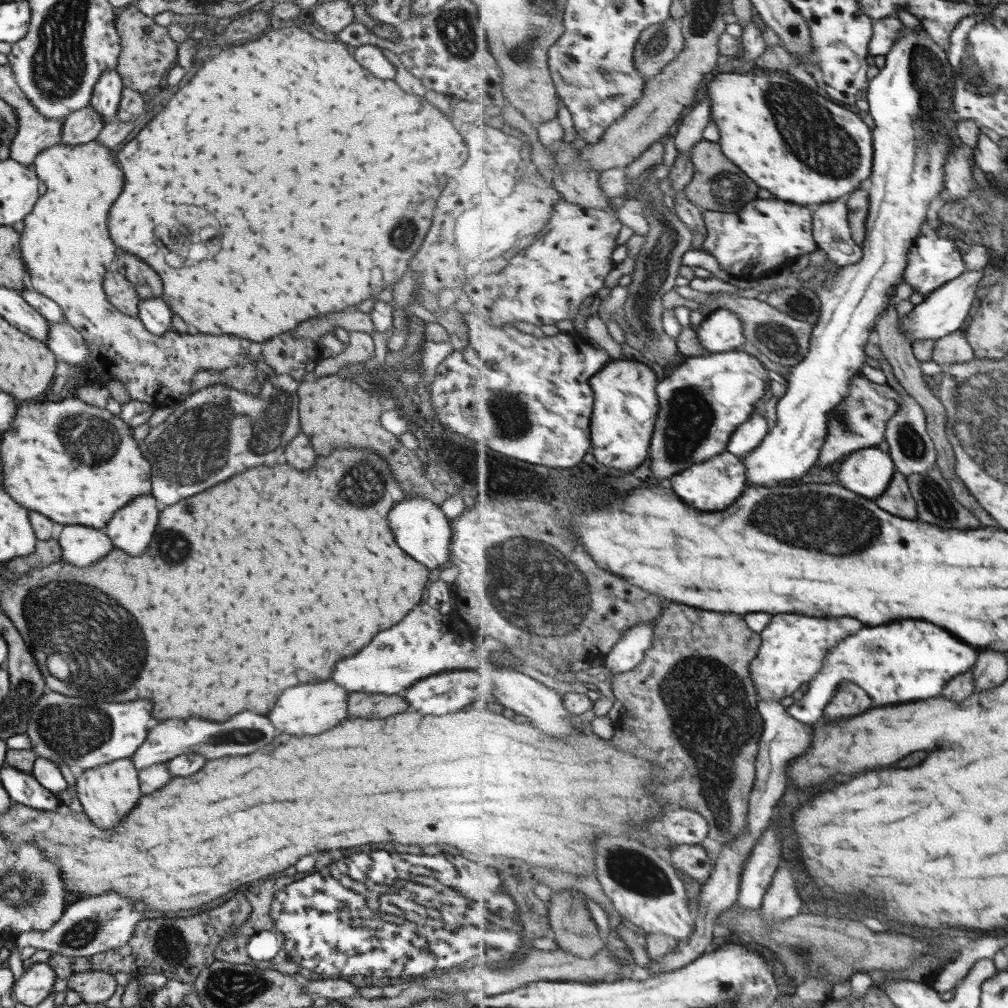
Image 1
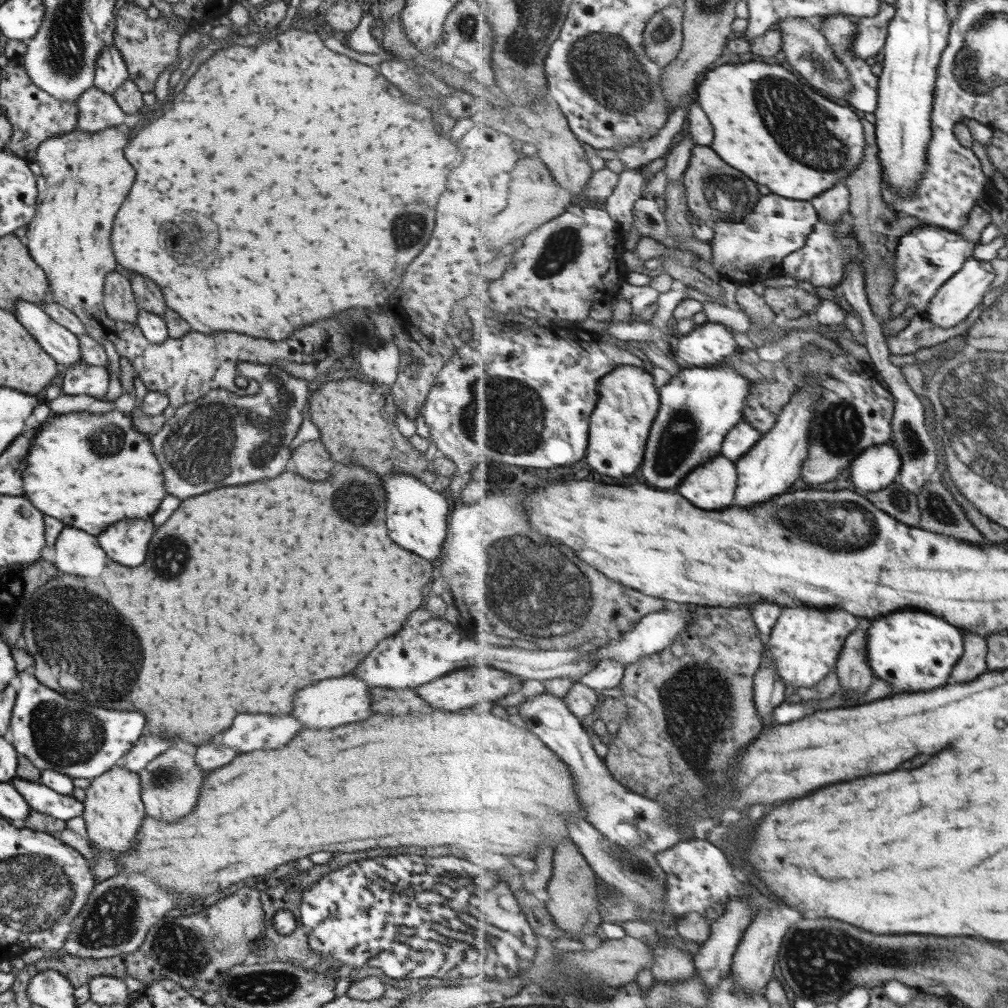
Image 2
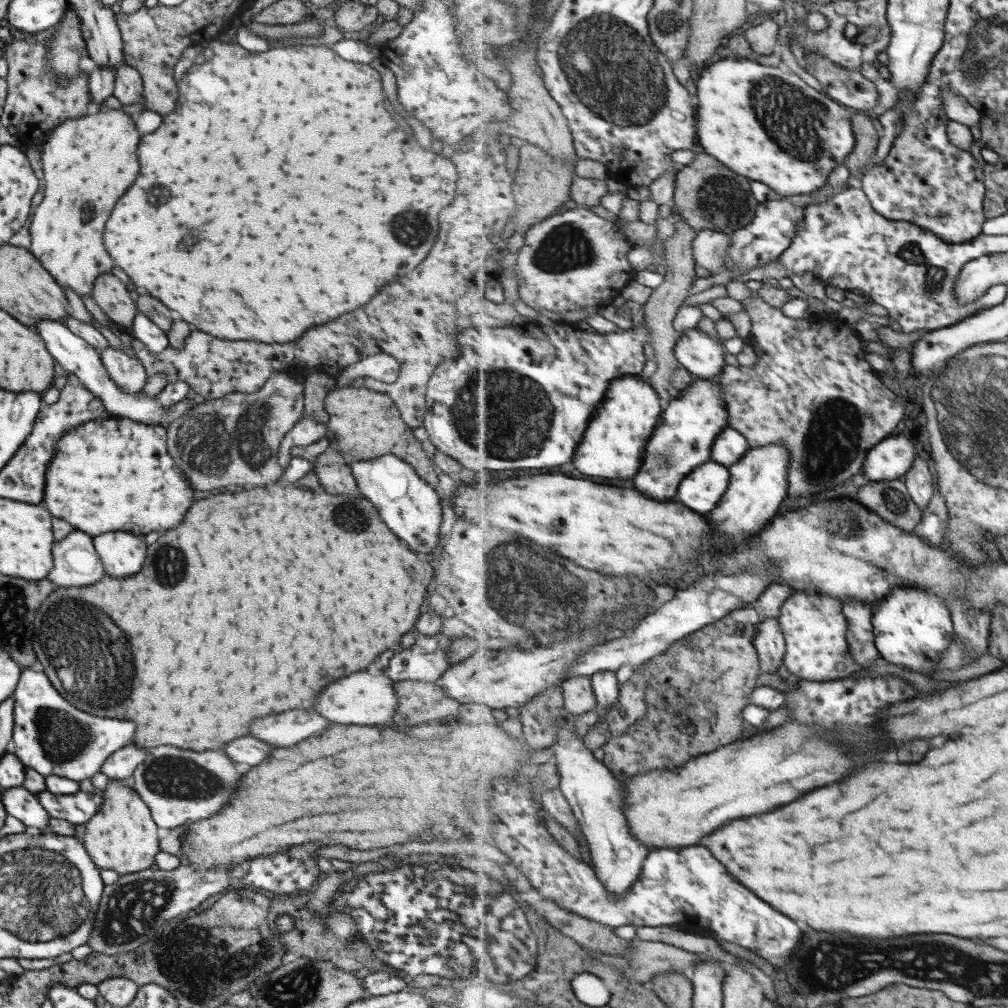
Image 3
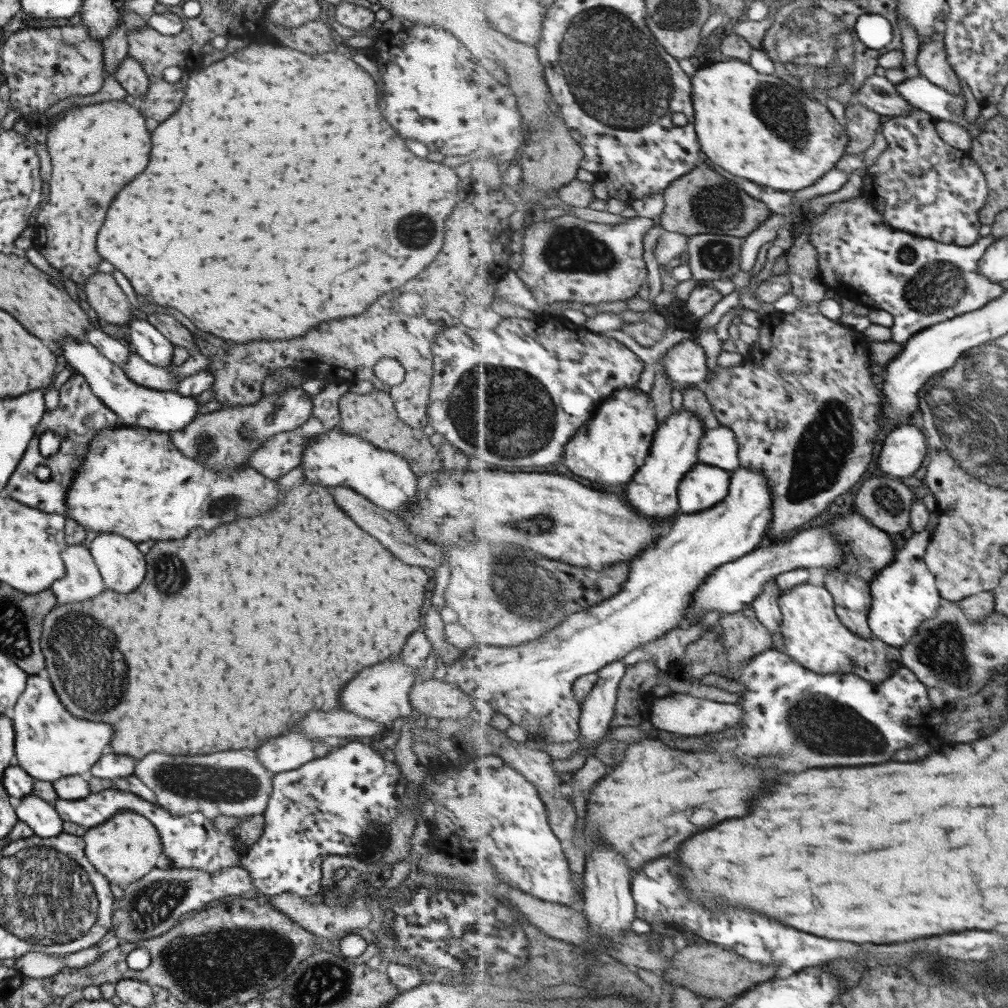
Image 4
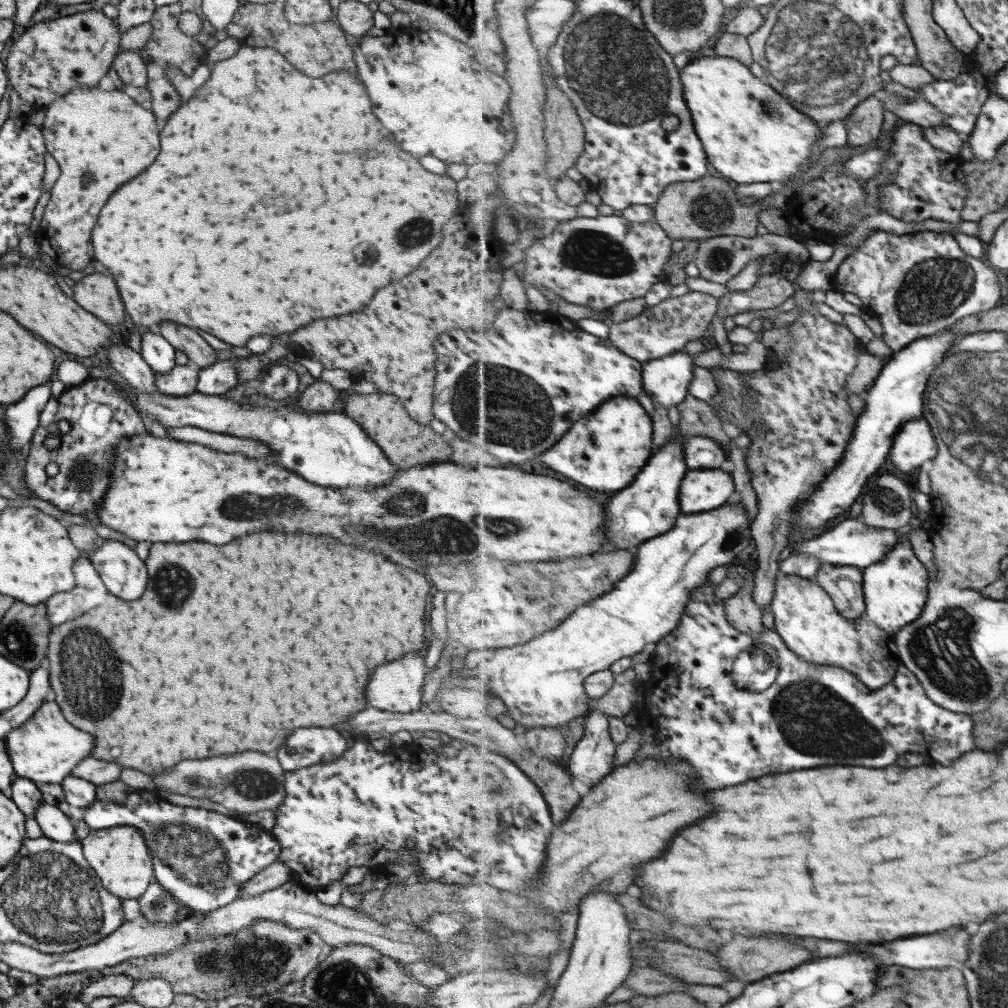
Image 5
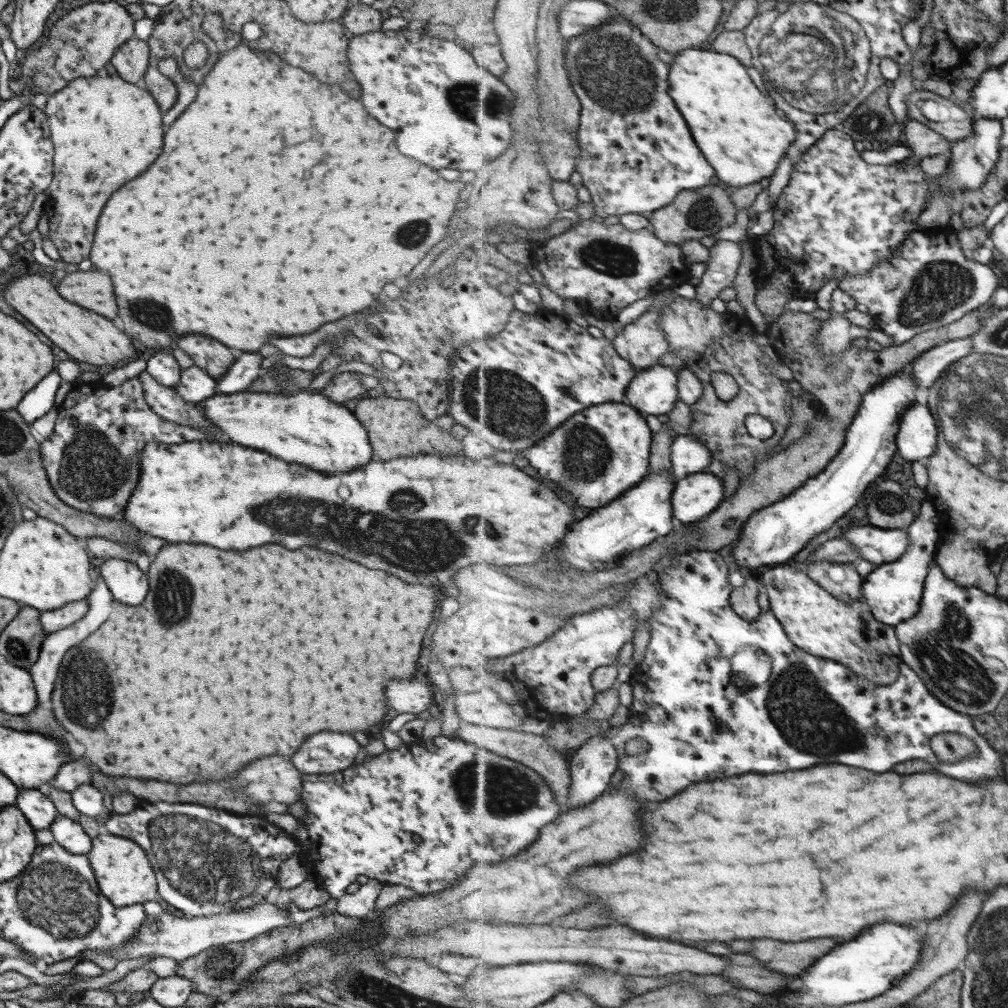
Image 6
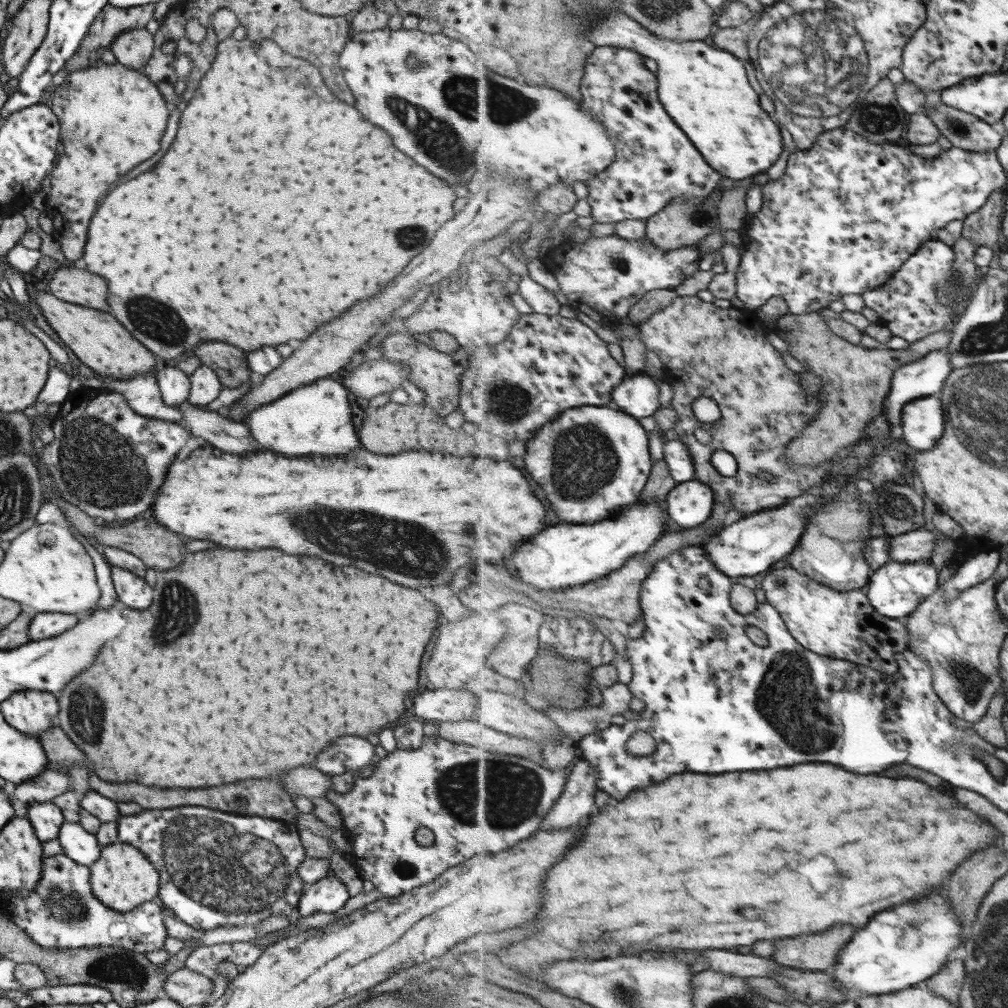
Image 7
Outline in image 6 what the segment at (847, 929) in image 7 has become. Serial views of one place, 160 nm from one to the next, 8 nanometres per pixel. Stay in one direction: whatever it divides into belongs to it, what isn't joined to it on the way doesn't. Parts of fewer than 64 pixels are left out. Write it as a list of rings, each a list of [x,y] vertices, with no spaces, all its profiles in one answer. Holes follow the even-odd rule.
[[[816,938],[808,942],[752,940],[755,954],[768,968],[782,974],[801,975],[813,967],[822,956],[830,954],[838,944],[834,938]]]

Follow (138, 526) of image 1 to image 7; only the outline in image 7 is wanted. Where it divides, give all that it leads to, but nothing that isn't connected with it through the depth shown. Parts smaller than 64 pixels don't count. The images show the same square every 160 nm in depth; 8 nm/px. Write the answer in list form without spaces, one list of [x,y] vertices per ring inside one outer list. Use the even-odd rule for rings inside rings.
[[[111,568],[112,581],[118,599],[126,607],[146,610],[152,604],[153,588],[147,582],[122,568]]]

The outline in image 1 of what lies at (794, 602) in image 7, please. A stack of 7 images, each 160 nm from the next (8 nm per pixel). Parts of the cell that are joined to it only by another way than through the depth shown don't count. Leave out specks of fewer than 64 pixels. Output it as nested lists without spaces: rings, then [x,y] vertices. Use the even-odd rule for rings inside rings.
[[[780,614],[762,633],[761,652],[752,664],[752,673],[761,698],[780,701],[800,696],[800,688],[810,684],[825,668],[824,660],[848,636],[860,632],[866,624],[858,618],[816,618],[800,614]]]

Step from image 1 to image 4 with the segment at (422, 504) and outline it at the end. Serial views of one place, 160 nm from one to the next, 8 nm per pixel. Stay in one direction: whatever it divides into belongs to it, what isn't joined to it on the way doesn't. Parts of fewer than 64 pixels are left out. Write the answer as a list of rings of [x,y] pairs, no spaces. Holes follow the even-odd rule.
[[[332,428],[305,446],[300,464],[304,468],[304,480],[325,487],[345,486],[365,496],[376,506],[395,514],[399,519],[409,516],[417,502],[417,476],[408,461],[389,450],[380,450],[355,434]]]

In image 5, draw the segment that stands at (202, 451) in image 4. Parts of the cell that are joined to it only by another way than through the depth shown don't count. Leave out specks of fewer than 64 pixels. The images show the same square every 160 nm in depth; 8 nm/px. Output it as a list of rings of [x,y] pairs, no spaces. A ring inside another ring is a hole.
[[[315,380],[305,388],[294,404],[303,412],[328,412],[333,410],[336,399],[339,399],[340,390],[334,389],[329,383]]]

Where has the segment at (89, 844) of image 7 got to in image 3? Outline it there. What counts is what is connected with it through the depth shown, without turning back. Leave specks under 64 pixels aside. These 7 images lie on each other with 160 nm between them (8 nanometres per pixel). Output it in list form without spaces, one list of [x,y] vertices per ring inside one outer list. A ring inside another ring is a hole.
[[[23,786],[12,787],[2,790],[2,798],[7,814],[18,818],[29,831],[39,833],[48,828],[51,816],[43,809],[34,793]]]

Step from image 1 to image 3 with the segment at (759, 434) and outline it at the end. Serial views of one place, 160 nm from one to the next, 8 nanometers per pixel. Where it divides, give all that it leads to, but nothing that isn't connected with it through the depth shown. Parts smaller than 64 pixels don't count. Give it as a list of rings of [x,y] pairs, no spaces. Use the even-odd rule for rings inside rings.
[[[729,426],[717,438],[717,444],[714,445],[713,450],[713,460],[731,467],[738,464],[750,448],[752,446],[748,437],[741,430]]]

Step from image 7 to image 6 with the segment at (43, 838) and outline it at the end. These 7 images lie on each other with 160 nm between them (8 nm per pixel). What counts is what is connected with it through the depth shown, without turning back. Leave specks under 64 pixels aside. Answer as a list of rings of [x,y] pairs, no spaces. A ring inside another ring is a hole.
[[[44,788],[19,789],[15,805],[33,826],[33,830],[48,830],[56,815],[59,814]]]

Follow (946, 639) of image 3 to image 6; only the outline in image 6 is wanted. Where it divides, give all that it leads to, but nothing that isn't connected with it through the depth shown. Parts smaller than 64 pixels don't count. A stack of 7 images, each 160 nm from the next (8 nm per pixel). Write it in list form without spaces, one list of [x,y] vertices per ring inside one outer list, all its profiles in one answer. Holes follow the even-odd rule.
[[[925,500],[924,512],[920,511],[918,522],[908,527],[911,545],[909,552],[897,562],[887,563],[880,567],[866,569],[866,583],[864,583],[864,599],[873,607],[877,619],[885,624],[898,627],[904,622],[915,618],[922,611],[922,603],[925,601],[926,581],[934,570],[934,562],[940,552],[941,530],[932,522],[934,516],[938,516],[936,506],[932,501]]]

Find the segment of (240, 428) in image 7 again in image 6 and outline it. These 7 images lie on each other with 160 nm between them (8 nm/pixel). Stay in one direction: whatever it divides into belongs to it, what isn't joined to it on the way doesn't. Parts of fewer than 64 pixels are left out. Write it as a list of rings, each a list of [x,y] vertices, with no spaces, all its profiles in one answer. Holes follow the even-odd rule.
[[[146,369],[137,377],[142,383],[145,401],[158,416],[170,422],[205,430],[212,441],[230,442],[224,432],[205,418],[196,403],[184,400],[175,389],[161,385],[146,372]]]

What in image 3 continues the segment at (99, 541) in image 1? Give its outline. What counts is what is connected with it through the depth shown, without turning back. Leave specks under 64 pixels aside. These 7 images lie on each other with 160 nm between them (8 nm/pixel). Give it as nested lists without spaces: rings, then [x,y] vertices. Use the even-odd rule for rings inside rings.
[[[74,530],[51,548],[54,568],[48,580],[58,588],[82,588],[97,584],[106,575],[99,554],[93,545],[93,537]]]

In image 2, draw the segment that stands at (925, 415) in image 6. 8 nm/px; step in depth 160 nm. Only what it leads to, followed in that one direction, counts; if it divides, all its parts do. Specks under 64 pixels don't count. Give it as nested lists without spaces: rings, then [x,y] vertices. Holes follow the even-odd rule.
[[[893,443],[866,449],[853,459],[851,476],[854,484],[864,492],[880,492],[900,479],[904,455]]]

